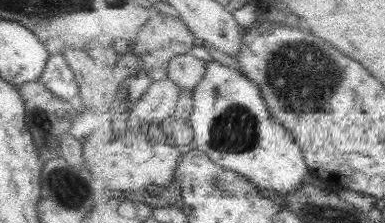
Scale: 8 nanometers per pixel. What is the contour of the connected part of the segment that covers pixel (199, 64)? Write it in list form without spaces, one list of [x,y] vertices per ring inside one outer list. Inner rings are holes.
[[[190,54],[177,55],[169,63],[169,78],[173,79],[181,90],[193,91],[205,78],[207,62]]]

